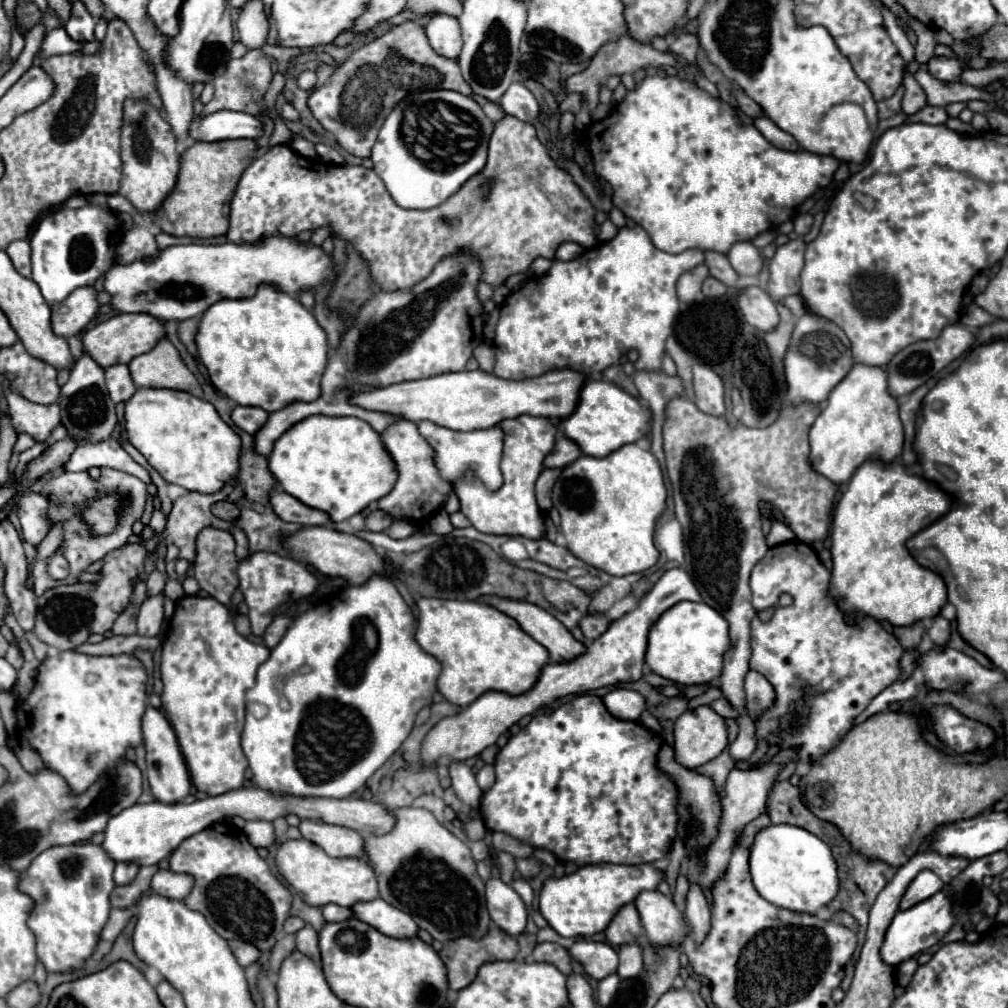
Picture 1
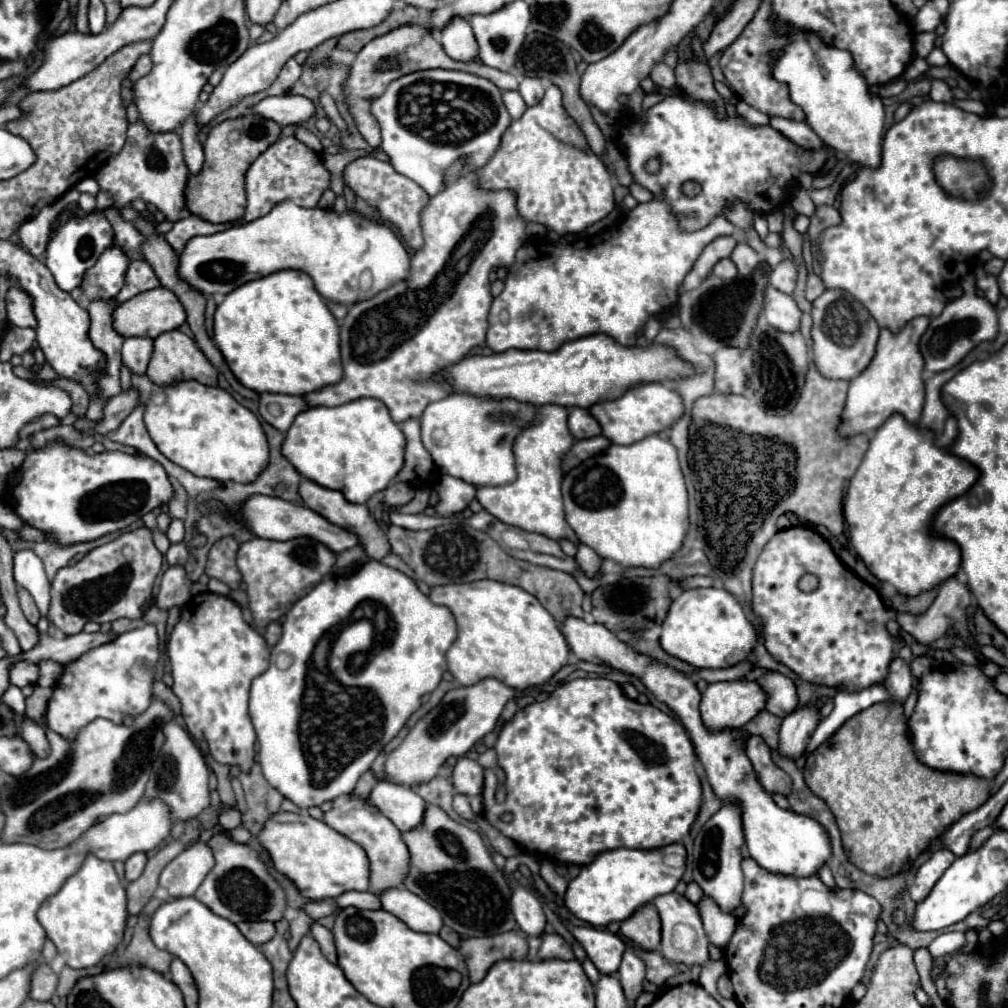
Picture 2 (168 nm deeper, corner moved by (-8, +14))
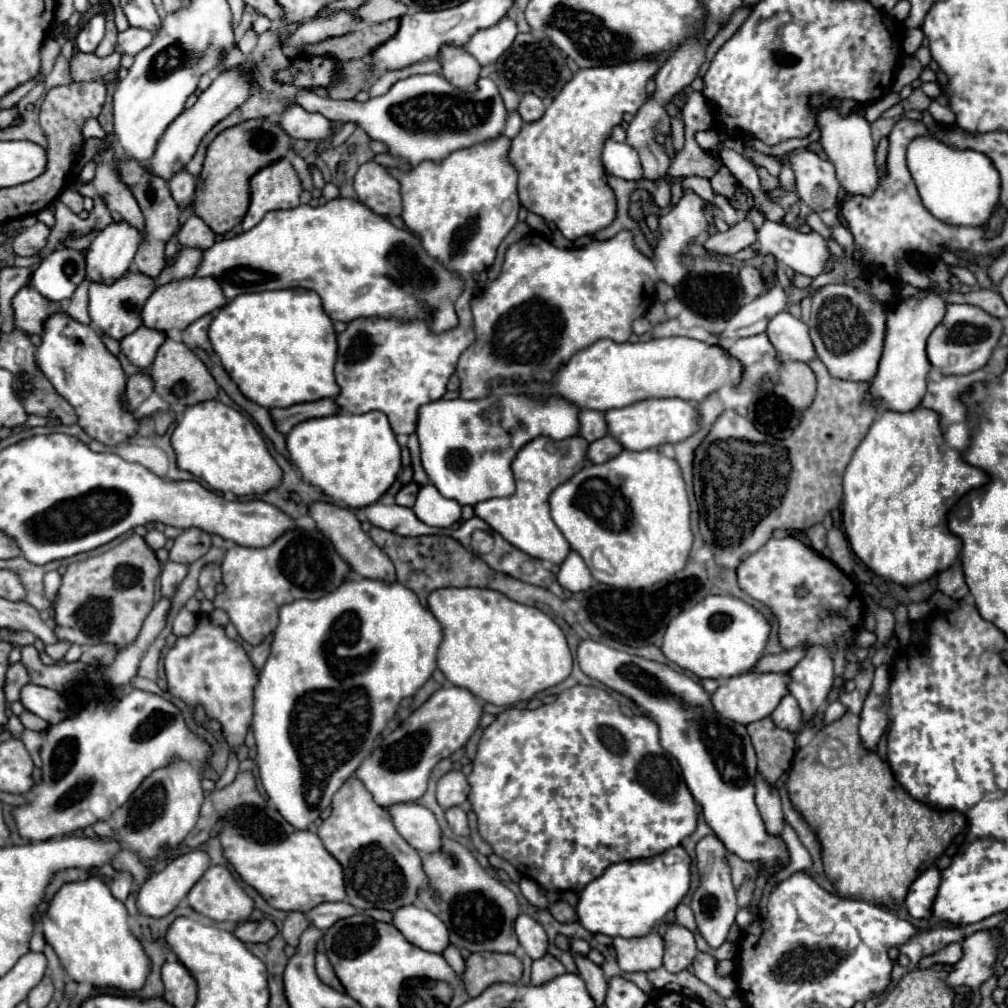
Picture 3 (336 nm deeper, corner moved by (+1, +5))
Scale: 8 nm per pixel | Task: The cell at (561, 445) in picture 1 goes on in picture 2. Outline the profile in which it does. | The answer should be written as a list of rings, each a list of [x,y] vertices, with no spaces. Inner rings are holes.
[[[582,407],[570,409],[568,427],[570,427],[570,433],[574,435],[574,439],[588,439],[588,437],[596,437],[602,433],[600,423],[590,415],[588,409],[582,409]]]

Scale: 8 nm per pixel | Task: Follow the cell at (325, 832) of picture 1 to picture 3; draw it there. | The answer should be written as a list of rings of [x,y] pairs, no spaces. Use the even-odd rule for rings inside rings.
[[[349,778],[345,786],[333,796],[333,810],[317,828],[325,848],[339,860],[345,872],[347,902],[357,910],[383,908],[397,910],[417,902],[417,892],[425,886],[425,872],[421,870],[421,856],[395,830],[385,808],[373,802],[361,780]],[[373,844],[373,850],[365,850]]]

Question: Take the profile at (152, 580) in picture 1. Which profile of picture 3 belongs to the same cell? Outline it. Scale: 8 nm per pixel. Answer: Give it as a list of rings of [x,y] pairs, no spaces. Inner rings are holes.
[[[189,528],[175,538],[175,546],[169,550],[169,560],[179,564],[193,564],[211,548],[211,536],[203,530]]]

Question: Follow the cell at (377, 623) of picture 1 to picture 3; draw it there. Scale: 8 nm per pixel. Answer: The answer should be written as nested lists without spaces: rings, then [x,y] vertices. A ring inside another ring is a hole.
[[[355,578],[349,582],[343,582],[339,588],[333,592],[325,594],[319,600],[295,600],[291,604],[281,606],[279,610],[279,624],[273,632],[273,642],[271,642],[271,654],[259,674],[259,682],[253,690],[253,736],[255,736],[255,746],[257,746],[257,756],[255,764],[259,770],[261,784],[273,802],[273,806],[281,812],[281,816],[295,828],[307,830],[319,814],[331,804],[333,794],[345,784],[345,780],[361,766],[361,762],[371,754],[371,748],[375,744],[375,738],[385,730],[385,726],[393,720],[393,716],[399,710],[399,704],[403,698],[411,698],[417,694],[417,690],[433,676],[437,670],[435,656],[439,650],[439,644],[443,640],[443,626],[439,620],[421,606],[419,598],[413,594],[413,590],[401,586],[399,582],[381,582],[381,580],[371,580],[371,578]]]

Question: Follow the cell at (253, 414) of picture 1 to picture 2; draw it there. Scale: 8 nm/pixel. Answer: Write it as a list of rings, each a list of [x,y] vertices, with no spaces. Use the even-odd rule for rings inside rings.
[[[264,393],[260,395],[260,415],[274,425],[278,431],[288,431],[294,417],[302,411],[306,411],[306,399],[294,397],[294,395],[276,395],[276,393]]]

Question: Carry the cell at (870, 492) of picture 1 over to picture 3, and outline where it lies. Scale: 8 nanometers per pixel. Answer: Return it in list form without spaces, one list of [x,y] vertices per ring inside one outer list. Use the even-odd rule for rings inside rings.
[[[921,406],[905,414],[881,410],[877,416],[879,418],[871,424],[843,476],[843,530],[855,556],[879,578],[899,586],[915,586],[957,562],[961,540],[947,528],[947,510],[963,494],[983,486],[989,478],[983,470],[965,464],[961,460],[961,452],[951,448],[945,452],[939,450],[943,438],[939,416],[933,410],[925,410]]]

